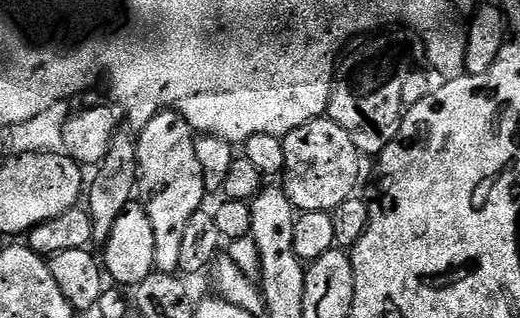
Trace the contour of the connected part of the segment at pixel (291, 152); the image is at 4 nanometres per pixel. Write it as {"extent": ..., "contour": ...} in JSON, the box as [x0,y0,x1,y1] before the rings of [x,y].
{"extent":[282,117,360,212],"contour":[[[329,117],[314,119],[298,126],[283,136],[284,167],[282,188],[299,212],[332,212],[344,201],[353,198],[360,181],[360,157],[358,145],[354,143],[346,130]]]}

